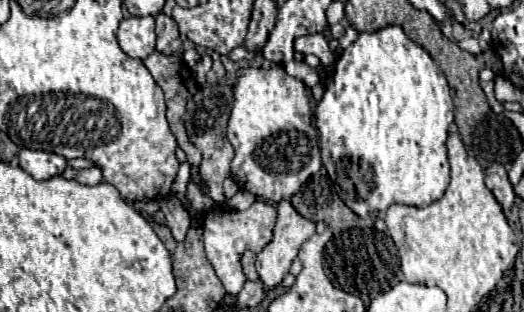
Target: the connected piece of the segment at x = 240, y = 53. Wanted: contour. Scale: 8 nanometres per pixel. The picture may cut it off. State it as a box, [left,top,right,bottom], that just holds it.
[228,46,261,62]

